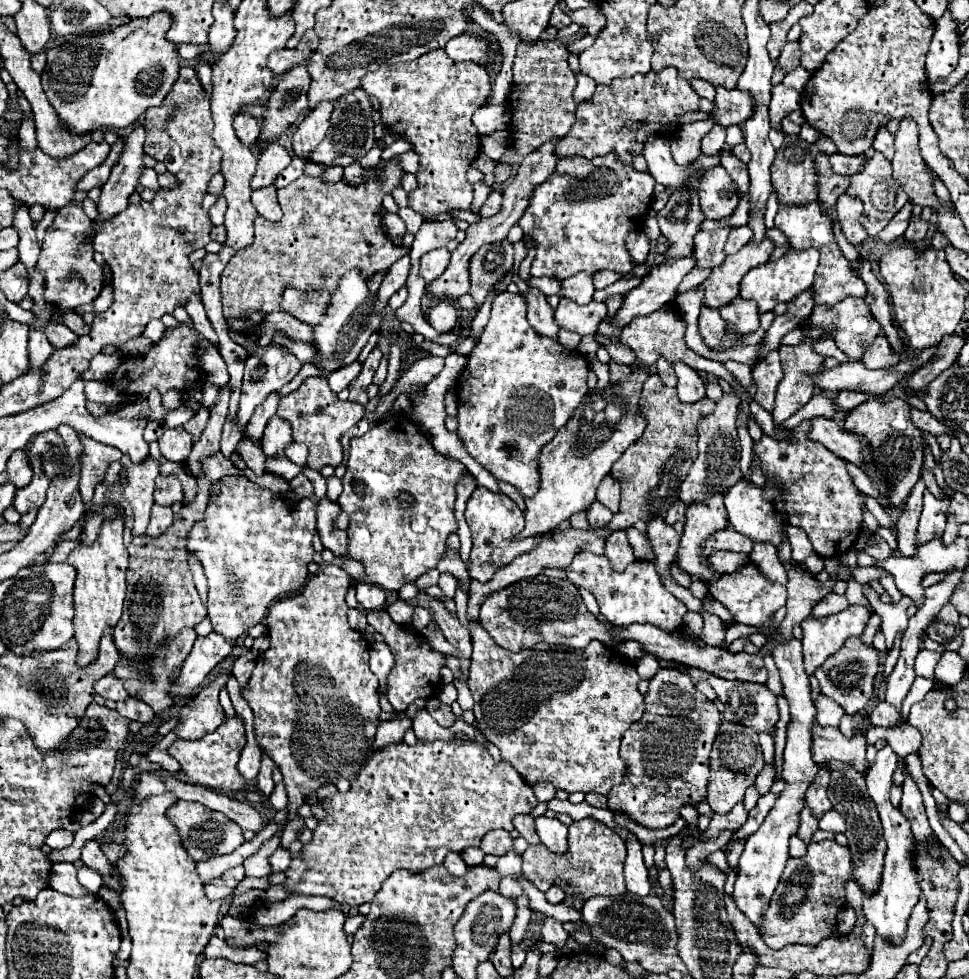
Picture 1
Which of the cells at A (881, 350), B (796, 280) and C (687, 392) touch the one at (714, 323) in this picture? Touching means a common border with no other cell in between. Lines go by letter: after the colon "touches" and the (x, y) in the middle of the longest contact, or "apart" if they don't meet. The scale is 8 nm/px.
A: apart
B: apart
C: apart

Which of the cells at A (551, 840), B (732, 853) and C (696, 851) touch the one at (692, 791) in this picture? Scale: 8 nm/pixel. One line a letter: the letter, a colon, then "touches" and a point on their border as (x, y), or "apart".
A: apart
B: apart
C: apart

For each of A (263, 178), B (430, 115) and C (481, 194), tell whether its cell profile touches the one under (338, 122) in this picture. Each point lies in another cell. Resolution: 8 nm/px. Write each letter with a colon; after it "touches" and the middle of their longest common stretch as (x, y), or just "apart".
A: apart
B: touches (364, 90)
C: apart

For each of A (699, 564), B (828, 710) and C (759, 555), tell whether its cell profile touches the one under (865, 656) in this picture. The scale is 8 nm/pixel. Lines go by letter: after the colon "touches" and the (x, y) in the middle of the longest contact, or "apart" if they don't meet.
A: apart
B: touches (834, 700)
C: apart

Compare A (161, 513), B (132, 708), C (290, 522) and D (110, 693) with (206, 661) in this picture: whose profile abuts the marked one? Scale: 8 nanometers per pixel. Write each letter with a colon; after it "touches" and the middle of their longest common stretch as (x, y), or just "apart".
A: apart
B: apart
C: touches (223, 636)
D: apart

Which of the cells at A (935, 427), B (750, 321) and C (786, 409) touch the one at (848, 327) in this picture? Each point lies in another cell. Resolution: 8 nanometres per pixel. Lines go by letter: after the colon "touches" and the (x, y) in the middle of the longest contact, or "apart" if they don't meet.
A: apart
B: apart
C: touches (823, 327)

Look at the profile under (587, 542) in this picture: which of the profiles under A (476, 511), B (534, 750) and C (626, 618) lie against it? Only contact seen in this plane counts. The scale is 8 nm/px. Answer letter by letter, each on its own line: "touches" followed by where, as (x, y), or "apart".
A: touches (507, 564)
B: touches (466, 611)
C: touches (575, 555)

